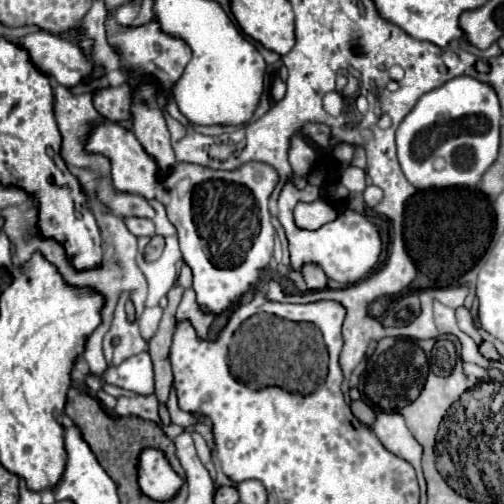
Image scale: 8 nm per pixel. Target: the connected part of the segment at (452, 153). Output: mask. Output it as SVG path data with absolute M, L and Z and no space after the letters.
M457 76L423 94L397 128L397 158L405 178L419 190L475 186L499 154L501 106L495 88L473 76Z

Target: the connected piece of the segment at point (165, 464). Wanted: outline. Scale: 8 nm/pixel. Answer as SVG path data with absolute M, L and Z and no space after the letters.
M143 448L139 454L139 488L151 500L171 500L177 496L183 478L171 468L167 456L155 448Z

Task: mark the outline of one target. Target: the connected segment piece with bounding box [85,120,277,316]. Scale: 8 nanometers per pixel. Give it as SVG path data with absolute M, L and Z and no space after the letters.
M103 120L95 124L87 136L85 152L101 154L111 162L111 182L119 192L141 194L145 198L155 198L167 208L169 222L177 228L179 246L183 254L183 262L193 272L193 290L197 296L197 304L201 310L211 312L213 316L229 310L245 292L249 292L261 278L261 270L265 270L273 256L273 238L275 230L269 214L269 194L277 184L277 172L261 162L249 162L239 170L211 170L197 164L177 164L175 170L165 178L157 178L157 164L149 158L135 138L135 134L123 128L117 122Z

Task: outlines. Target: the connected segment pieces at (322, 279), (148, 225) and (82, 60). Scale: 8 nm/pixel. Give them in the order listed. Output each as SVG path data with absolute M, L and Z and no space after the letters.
M307 266L303 268L303 278L305 278L305 284L309 290L323 290L327 288L327 276L321 268L313 268L313 266Z
M123 218L123 222L127 224L129 232L135 236L153 236L155 234L155 226L149 218Z
M33 32L19 40L35 68L63 86L75 86L93 70L93 62L83 56L73 42L49 32Z

